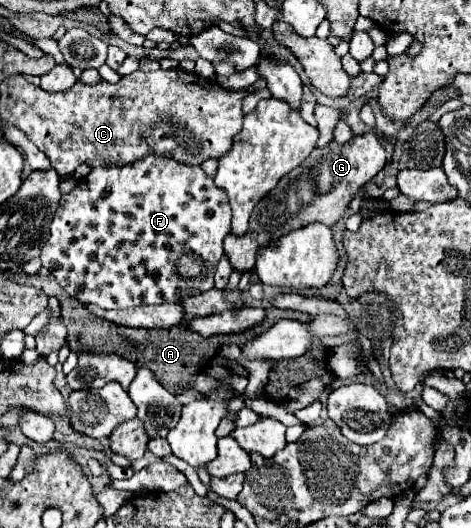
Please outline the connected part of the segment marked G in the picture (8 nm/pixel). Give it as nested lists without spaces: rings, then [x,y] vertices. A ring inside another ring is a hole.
[[[363,133],[353,135],[347,145],[331,143],[323,149],[313,149],[311,155],[295,167],[291,173],[287,173],[273,191],[269,191],[253,209],[249,231],[241,237],[229,233],[225,237],[225,255],[231,261],[231,265],[239,271],[251,271],[255,267],[255,257],[259,251],[259,245],[265,245],[297,227],[309,225],[313,221],[325,223],[331,227],[337,219],[343,217],[351,197],[363,187],[369,179],[373,179],[387,161],[387,153],[383,143],[375,133]]]

